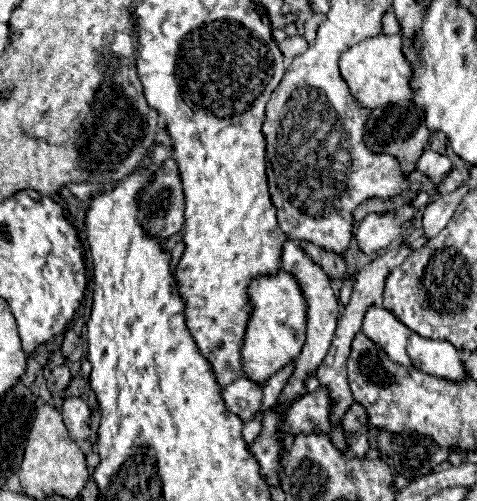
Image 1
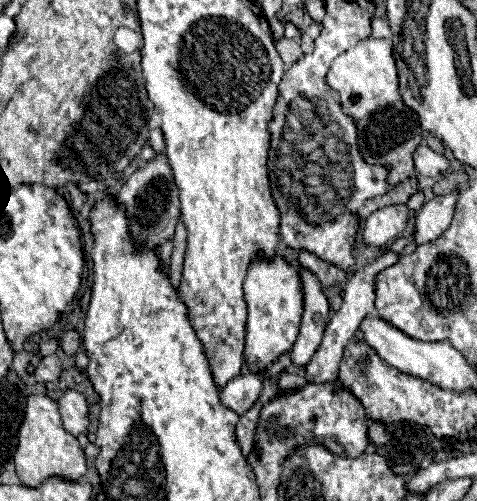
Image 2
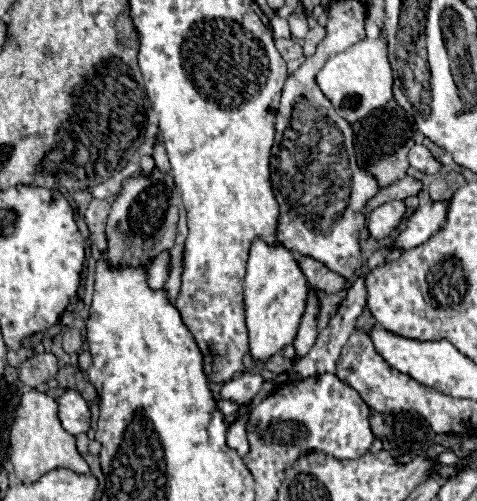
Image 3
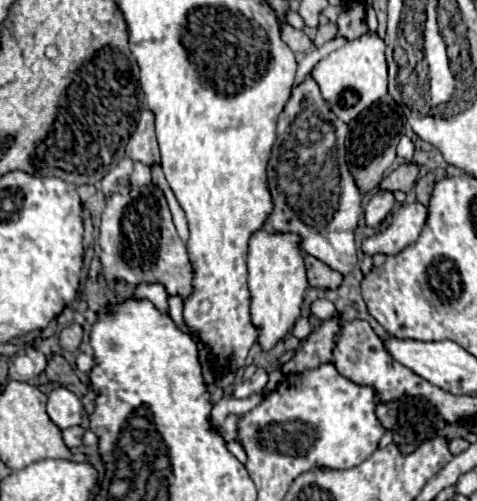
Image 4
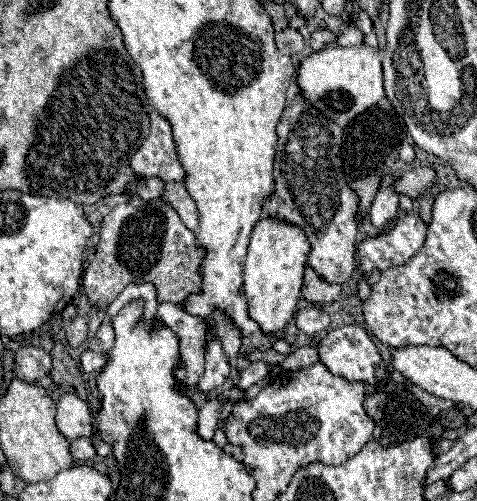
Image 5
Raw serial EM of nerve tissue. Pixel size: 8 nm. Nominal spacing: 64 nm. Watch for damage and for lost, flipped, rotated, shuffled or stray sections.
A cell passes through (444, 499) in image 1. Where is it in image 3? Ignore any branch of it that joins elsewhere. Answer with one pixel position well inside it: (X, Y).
(459, 487)

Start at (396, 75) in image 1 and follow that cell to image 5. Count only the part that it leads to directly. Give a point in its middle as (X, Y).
(339, 83)

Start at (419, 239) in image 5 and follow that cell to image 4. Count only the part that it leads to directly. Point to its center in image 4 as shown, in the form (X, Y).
(409, 221)

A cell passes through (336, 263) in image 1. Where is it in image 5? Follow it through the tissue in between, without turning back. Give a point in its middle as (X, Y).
(315, 291)

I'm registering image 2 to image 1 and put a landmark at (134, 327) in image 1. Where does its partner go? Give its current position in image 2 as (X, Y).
(139, 325)

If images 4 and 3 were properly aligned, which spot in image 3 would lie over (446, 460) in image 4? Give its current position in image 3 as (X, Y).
(437, 467)

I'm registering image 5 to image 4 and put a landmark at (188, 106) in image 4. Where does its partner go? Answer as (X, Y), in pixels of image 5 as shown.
(199, 116)

